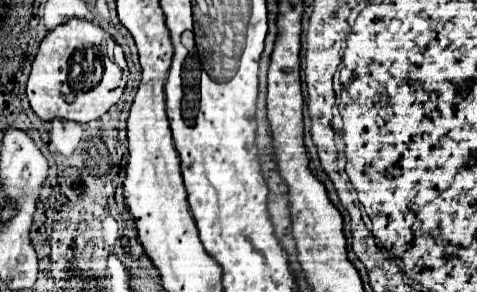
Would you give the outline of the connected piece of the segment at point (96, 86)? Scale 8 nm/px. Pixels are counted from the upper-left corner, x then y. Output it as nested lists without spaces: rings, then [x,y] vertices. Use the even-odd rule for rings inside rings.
[[[72,18],[66,24],[50,30],[42,40],[40,50],[32,62],[32,72],[26,84],[26,94],[32,110],[42,120],[74,120],[80,124],[98,120],[106,114],[122,96],[128,80],[128,64],[122,48],[100,26]],[[74,94],[74,102],[66,102],[66,96]]]

